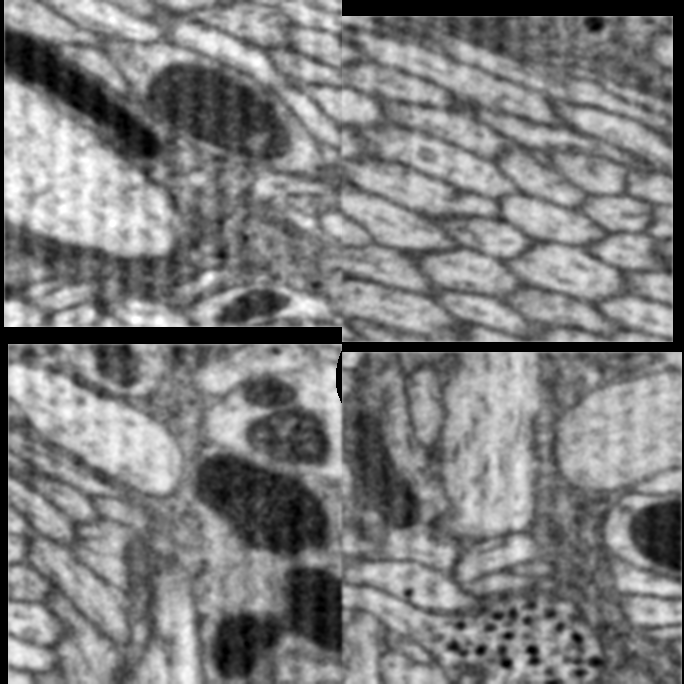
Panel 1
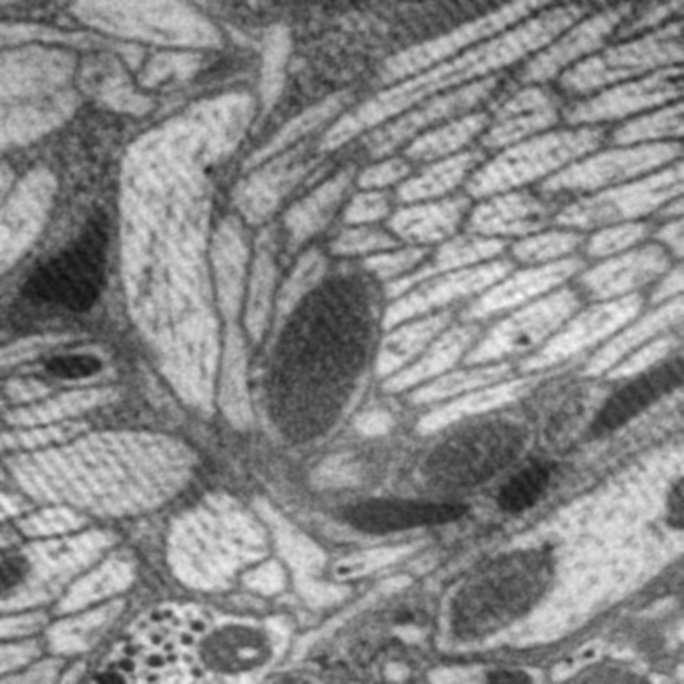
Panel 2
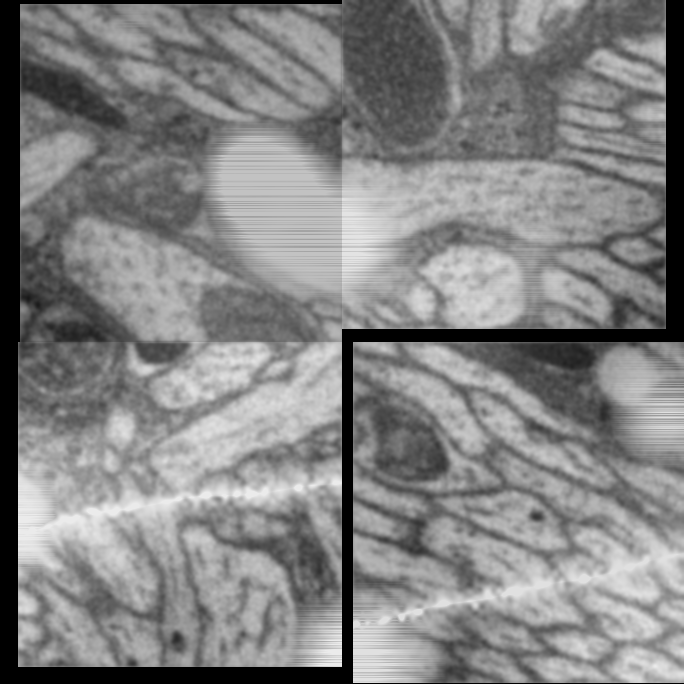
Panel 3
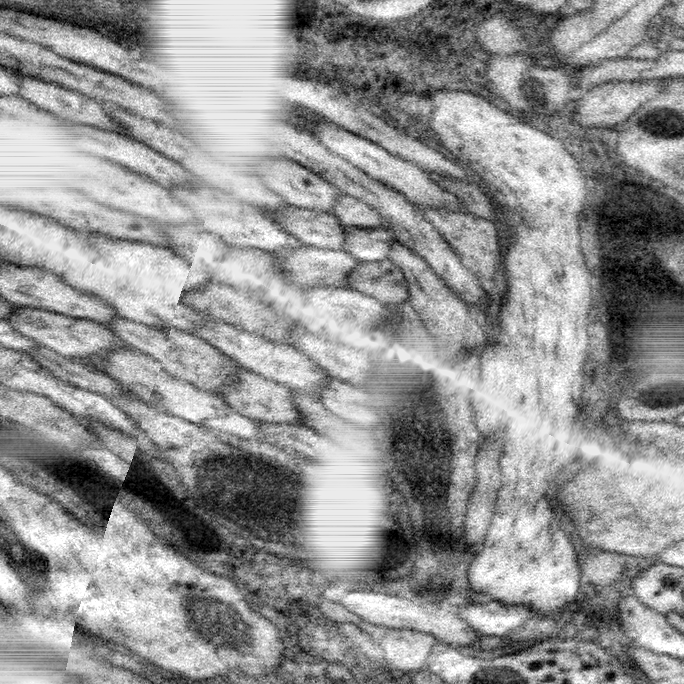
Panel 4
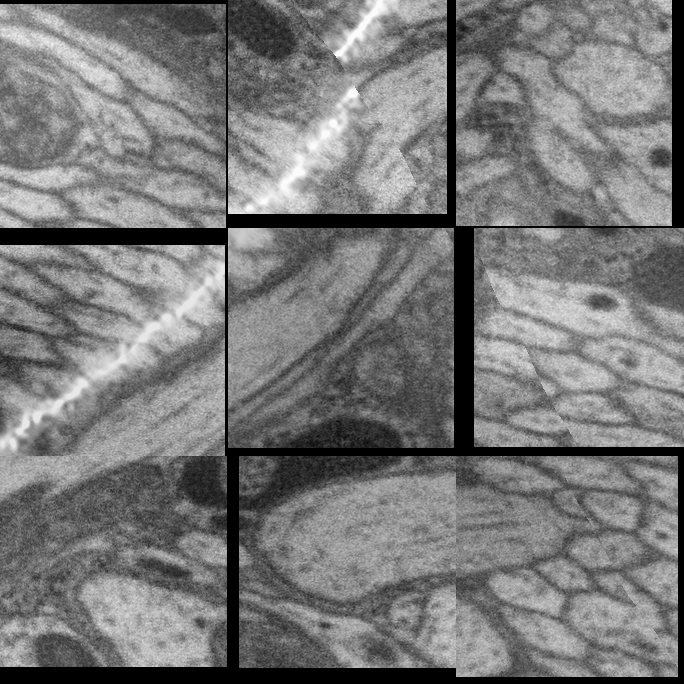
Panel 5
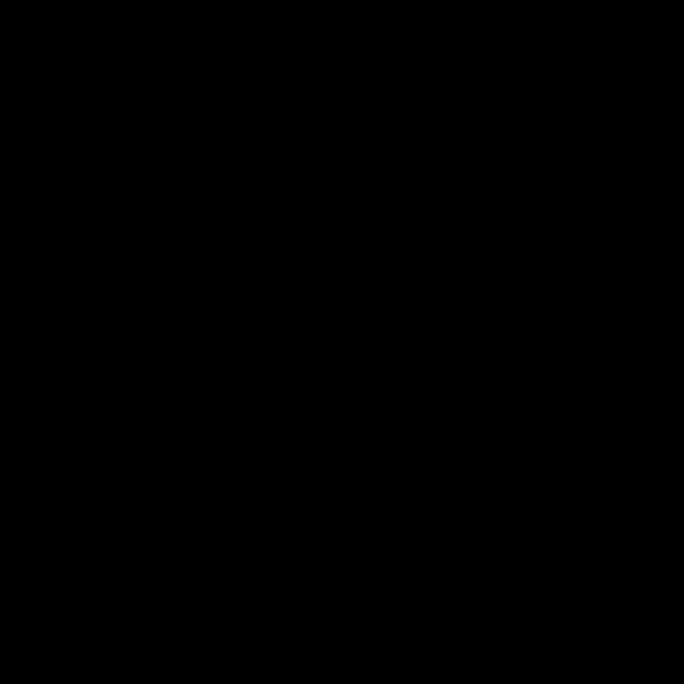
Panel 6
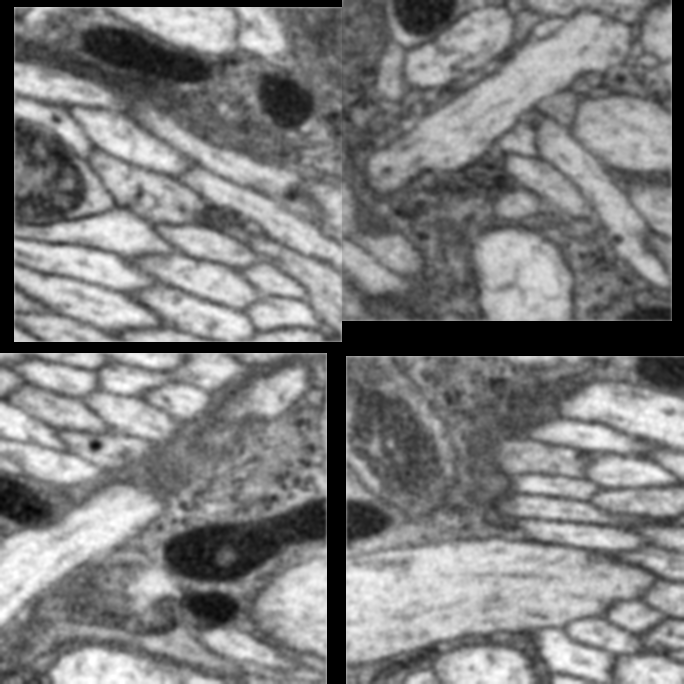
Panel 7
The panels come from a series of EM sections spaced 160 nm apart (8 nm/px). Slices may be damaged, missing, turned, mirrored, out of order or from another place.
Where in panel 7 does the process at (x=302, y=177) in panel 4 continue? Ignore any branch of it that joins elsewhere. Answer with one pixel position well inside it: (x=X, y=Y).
(x=201, y=242)

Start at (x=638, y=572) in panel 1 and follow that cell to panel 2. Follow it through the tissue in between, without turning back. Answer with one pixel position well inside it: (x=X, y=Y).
(x=114, y=576)

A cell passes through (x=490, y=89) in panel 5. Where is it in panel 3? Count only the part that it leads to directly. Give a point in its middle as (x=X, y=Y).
(x=260, y=473)

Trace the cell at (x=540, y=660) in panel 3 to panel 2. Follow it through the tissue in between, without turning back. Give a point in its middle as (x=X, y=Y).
(x=443, y=290)

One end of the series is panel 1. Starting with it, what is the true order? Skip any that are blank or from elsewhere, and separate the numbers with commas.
1, 4, 2, 3, 7, 5

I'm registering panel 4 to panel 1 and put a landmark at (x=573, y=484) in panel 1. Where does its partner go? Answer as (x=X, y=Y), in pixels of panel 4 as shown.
(x=628, y=547)

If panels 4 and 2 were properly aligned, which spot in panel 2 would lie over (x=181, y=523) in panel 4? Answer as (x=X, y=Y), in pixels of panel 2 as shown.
(x=547, y=481)

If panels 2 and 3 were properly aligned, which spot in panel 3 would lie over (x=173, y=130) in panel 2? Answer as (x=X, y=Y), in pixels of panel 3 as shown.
(x=246, y=538)

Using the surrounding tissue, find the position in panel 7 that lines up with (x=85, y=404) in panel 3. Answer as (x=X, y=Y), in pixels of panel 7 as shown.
(x=362, y=84)

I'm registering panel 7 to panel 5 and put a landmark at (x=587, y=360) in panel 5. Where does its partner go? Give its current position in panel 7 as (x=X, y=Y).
(x=587, y=450)

